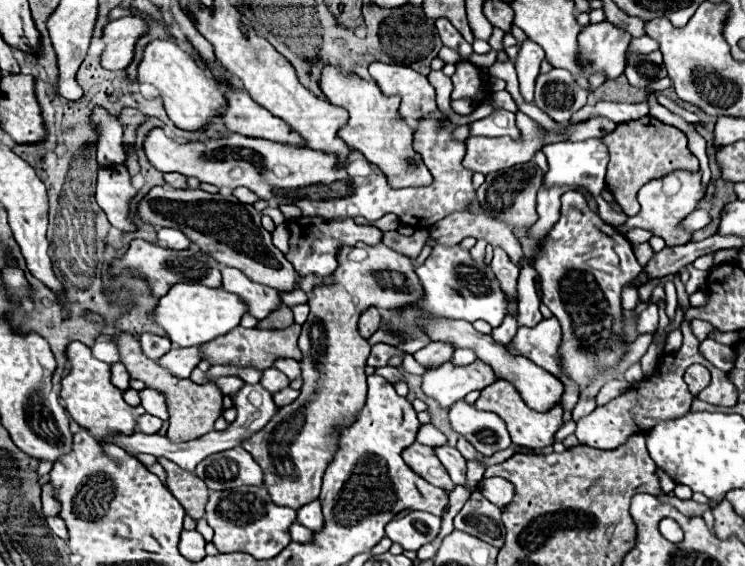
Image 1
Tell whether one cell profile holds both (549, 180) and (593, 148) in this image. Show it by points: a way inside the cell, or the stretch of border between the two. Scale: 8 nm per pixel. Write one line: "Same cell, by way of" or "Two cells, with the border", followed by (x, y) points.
Same cell, by way of (571, 166)

